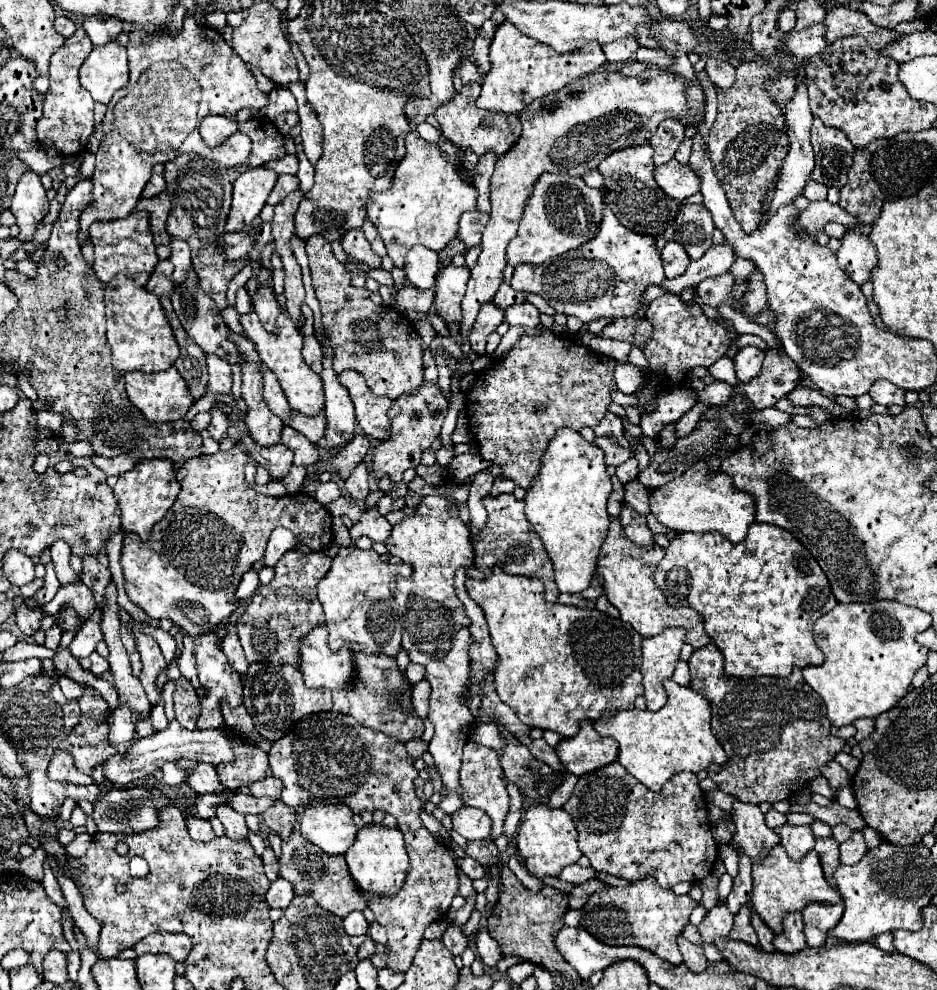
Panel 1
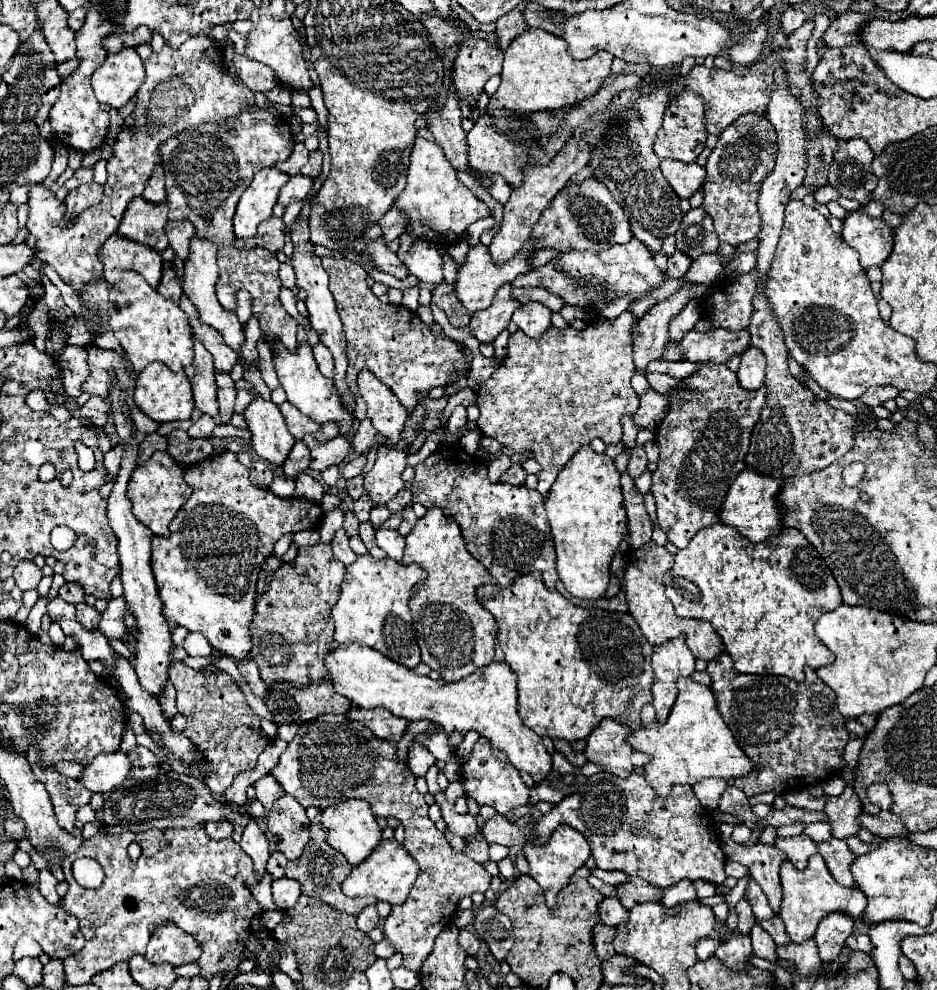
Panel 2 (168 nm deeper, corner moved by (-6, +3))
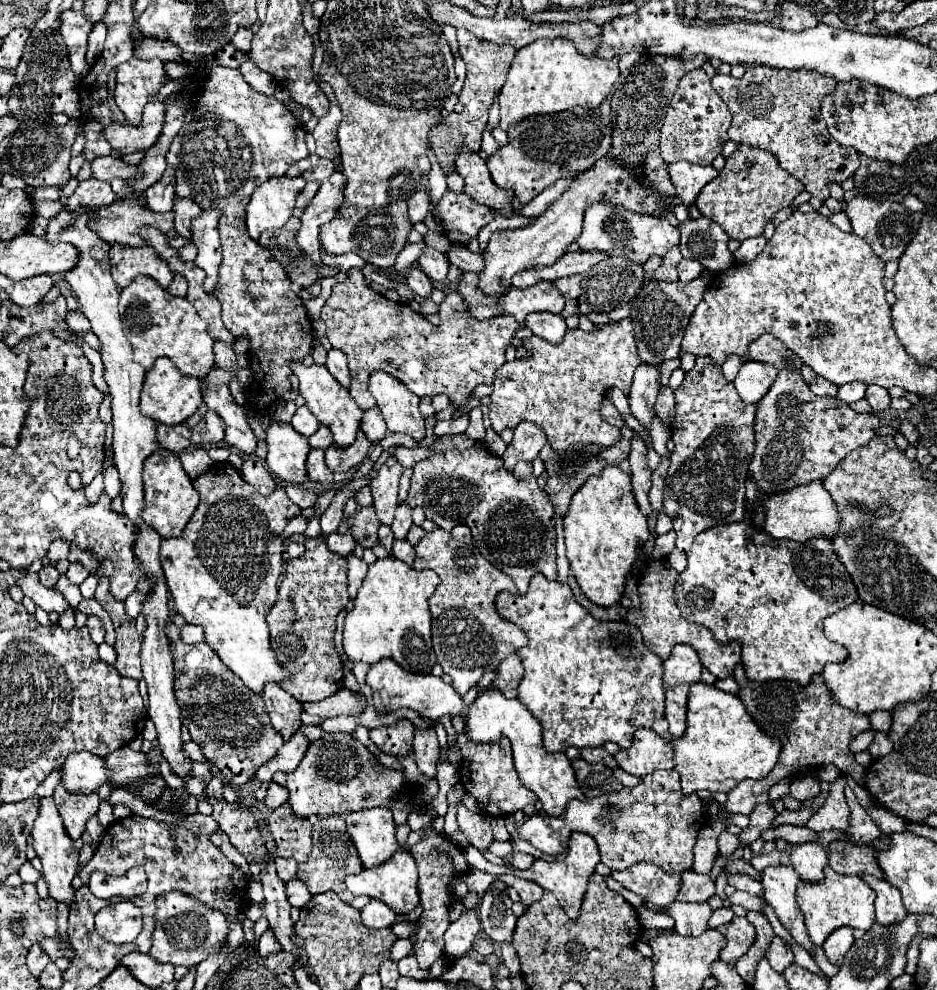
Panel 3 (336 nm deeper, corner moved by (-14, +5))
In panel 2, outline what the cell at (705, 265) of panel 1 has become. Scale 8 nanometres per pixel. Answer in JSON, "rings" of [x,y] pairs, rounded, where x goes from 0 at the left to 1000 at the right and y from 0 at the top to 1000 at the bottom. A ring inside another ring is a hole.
{"rings":[[[732,286],[724,296],[698,308],[685,322],[681,322],[679,334],[676,336],[679,375],[687,377],[694,365],[707,361],[713,344],[715,322],[728,314],[734,302],[749,302],[749,300],[756,300],[756,292],[749,292],[749,288]]]}

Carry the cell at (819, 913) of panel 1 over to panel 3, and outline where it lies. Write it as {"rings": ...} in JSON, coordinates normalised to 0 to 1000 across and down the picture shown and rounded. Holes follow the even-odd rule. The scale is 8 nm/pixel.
{"rings":[[[894,936],[894,940],[888,940],[884,944],[884,948],[879,951],[877,959],[879,959],[879,963],[888,975],[892,975],[892,977],[899,975],[899,967],[903,965],[903,961],[911,953],[909,940],[911,940],[909,936]]]}

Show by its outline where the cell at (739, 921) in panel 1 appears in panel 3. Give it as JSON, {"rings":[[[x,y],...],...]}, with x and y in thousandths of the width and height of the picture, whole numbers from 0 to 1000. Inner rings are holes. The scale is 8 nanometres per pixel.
{"rings":[[[832,946],[824,948],[824,953],[818,961],[818,969],[826,977],[826,981],[830,981],[830,983],[835,983],[837,977],[841,977],[843,973],[847,973],[847,965],[845,965],[843,955]]]}

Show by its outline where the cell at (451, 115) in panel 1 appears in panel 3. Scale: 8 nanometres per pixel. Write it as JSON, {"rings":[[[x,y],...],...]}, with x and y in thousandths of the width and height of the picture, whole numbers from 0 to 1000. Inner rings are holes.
{"rings":[[[642,102],[636,110],[623,110],[623,108],[613,108],[608,112],[600,114],[589,114],[589,116],[572,116],[572,118],[561,118],[542,130],[542,144],[531,148],[527,157],[519,161],[519,167],[523,171],[523,177],[531,189],[538,191],[549,191],[549,197],[553,199],[555,205],[568,203],[576,193],[581,193],[585,187],[591,183],[610,177],[610,175],[621,175],[630,171],[642,157],[649,155],[651,151],[651,138],[653,138],[653,124],[651,124],[651,102]]]}

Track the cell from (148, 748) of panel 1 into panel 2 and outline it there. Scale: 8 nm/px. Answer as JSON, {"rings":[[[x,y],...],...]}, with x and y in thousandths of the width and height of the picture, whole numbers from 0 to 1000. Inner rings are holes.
{"rings":[[[107,761],[96,773],[90,775],[83,789],[98,801],[115,801],[124,793],[132,791],[141,779],[141,771],[134,761]]]}

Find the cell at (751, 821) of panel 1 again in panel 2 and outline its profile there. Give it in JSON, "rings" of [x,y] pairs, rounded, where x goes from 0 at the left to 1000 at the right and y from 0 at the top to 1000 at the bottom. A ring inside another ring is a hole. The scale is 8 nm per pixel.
{"rings":[[[781,847],[773,849],[771,860],[777,868],[788,870],[800,878],[800,886],[813,896],[818,902],[822,916],[830,924],[832,912],[835,912],[835,896],[832,896],[832,874],[839,870],[839,862],[835,862],[830,856],[820,856],[807,852],[805,856],[792,856],[783,852]]]}

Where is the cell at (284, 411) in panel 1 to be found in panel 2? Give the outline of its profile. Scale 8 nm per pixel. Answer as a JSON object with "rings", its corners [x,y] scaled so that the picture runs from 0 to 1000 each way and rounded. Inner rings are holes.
{"rings":[[[207,237],[203,241],[203,256],[201,256],[201,262],[196,266],[196,286],[194,286],[194,292],[196,292],[196,298],[209,308],[211,316],[213,316],[213,322],[220,324],[224,330],[228,330],[231,334],[237,336],[241,348],[245,348],[252,357],[256,355],[256,348],[260,346],[260,332],[258,328],[254,326],[254,320],[252,316],[243,316],[237,312],[237,308],[233,306],[231,302],[231,296],[228,296],[228,290],[233,286],[233,268],[231,268],[231,247],[226,243],[220,243],[211,237]]]}

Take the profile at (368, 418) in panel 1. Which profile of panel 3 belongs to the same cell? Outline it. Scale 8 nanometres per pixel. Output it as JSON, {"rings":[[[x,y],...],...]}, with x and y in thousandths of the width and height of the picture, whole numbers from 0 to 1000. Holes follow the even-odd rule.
{"rings":[[[399,375],[393,385],[393,395],[399,399],[416,437],[435,437],[444,445],[455,441],[453,423],[448,419],[448,401],[438,397],[425,383],[410,375]]]}

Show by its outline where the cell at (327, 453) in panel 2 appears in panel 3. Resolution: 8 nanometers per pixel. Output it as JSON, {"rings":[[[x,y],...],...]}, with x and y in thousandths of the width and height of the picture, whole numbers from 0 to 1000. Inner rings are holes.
{"rings":[[[382,435],[380,445],[374,452],[356,452],[352,449],[346,458],[348,458],[348,470],[352,476],[371,476],[380,470],[384,470],[395,454],[395,445],[391,443],[391,439],[386,435]]]}

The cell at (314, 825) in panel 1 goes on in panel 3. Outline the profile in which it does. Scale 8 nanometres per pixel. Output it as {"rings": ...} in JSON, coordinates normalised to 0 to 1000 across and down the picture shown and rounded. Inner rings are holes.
{"rings":[[[397,815],[369,823],[369,835],[388,876],[401,876],[425,860],[420,827],[414,815]]]}

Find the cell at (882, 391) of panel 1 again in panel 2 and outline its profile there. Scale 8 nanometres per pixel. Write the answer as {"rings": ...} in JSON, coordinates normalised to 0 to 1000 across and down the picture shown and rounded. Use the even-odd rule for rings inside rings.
{"rings":[[[950,389],[948,391],[928,391],[924,397],[920,397],[918,405],[926,411],[935,411],[935,409],[941,409],[943,405],[948,403],[956,403],[958,401],[958,393],[952,393]]]}

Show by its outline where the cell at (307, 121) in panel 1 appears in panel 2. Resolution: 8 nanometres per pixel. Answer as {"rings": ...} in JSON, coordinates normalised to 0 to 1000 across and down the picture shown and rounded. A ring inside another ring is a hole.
{"rings":[[[335,153],[335,155],[331,155],[331,161],[329,161],[329,165],[322,169],[322,177],[329,177],[329,179],[337,179],[337,177],[342,177],[342,173],[344,173],[344,155],[342,153]]]}

